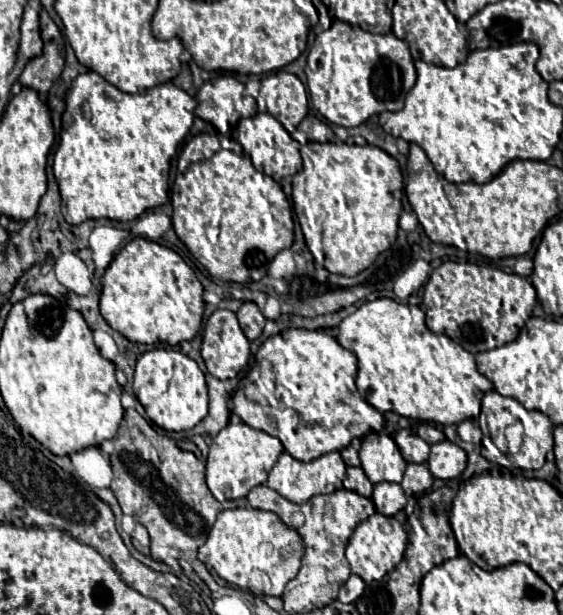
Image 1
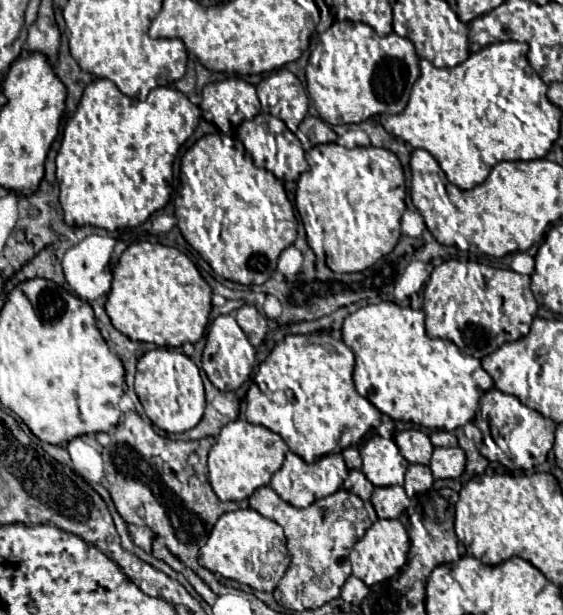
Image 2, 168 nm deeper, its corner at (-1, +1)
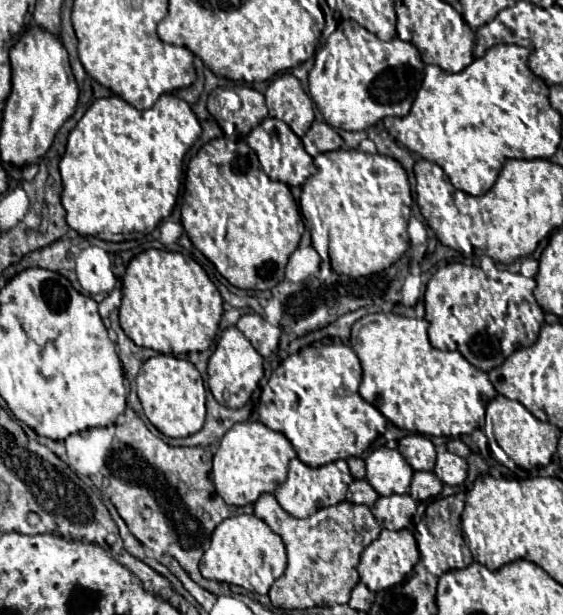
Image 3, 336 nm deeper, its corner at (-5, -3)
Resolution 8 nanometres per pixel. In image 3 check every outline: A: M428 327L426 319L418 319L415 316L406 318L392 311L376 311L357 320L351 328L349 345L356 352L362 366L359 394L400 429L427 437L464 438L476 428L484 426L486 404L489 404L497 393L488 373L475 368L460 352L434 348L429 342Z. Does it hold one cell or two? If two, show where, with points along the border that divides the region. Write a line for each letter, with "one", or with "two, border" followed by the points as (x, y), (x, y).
A: one

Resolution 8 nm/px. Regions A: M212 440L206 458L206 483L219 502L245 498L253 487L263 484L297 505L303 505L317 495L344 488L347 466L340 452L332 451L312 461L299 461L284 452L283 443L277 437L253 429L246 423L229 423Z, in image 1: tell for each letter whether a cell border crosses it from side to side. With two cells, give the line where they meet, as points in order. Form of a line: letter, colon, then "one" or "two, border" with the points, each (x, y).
A: two, border (283, 451), (268, 472), (266, 483)

